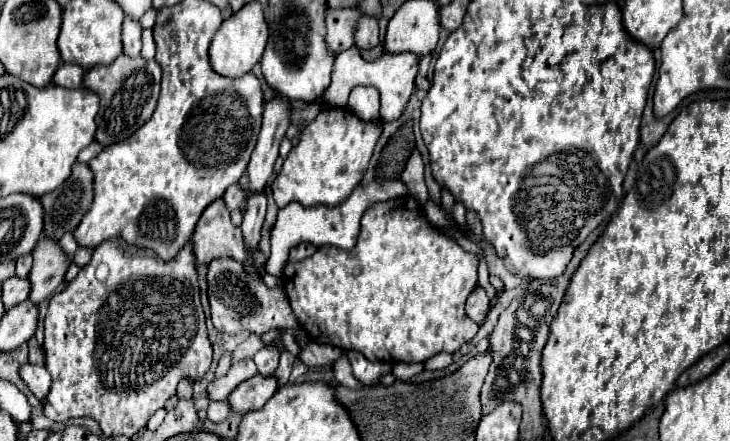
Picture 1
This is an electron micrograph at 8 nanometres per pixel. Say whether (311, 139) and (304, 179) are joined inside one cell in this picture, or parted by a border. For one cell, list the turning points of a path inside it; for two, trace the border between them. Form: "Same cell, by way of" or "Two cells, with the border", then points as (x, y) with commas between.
Same cell, by way of (307, 159)

